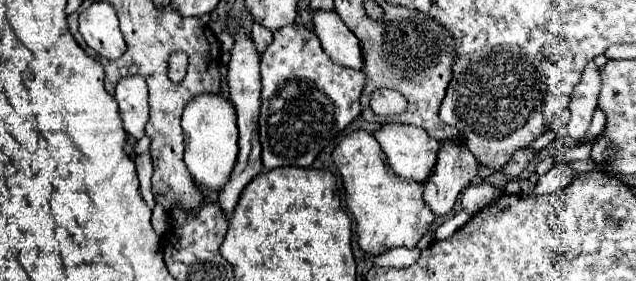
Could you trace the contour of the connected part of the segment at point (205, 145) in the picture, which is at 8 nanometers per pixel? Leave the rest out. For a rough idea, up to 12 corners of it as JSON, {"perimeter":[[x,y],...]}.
{"perimeter":[[219,95],[185,107],[185,165],[221,191],[239,153],[235,109]]}

